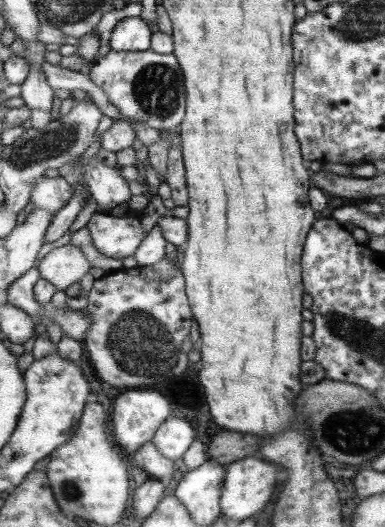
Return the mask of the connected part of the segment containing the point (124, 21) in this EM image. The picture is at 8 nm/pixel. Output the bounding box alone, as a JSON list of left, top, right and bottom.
[109,16,152,51]

